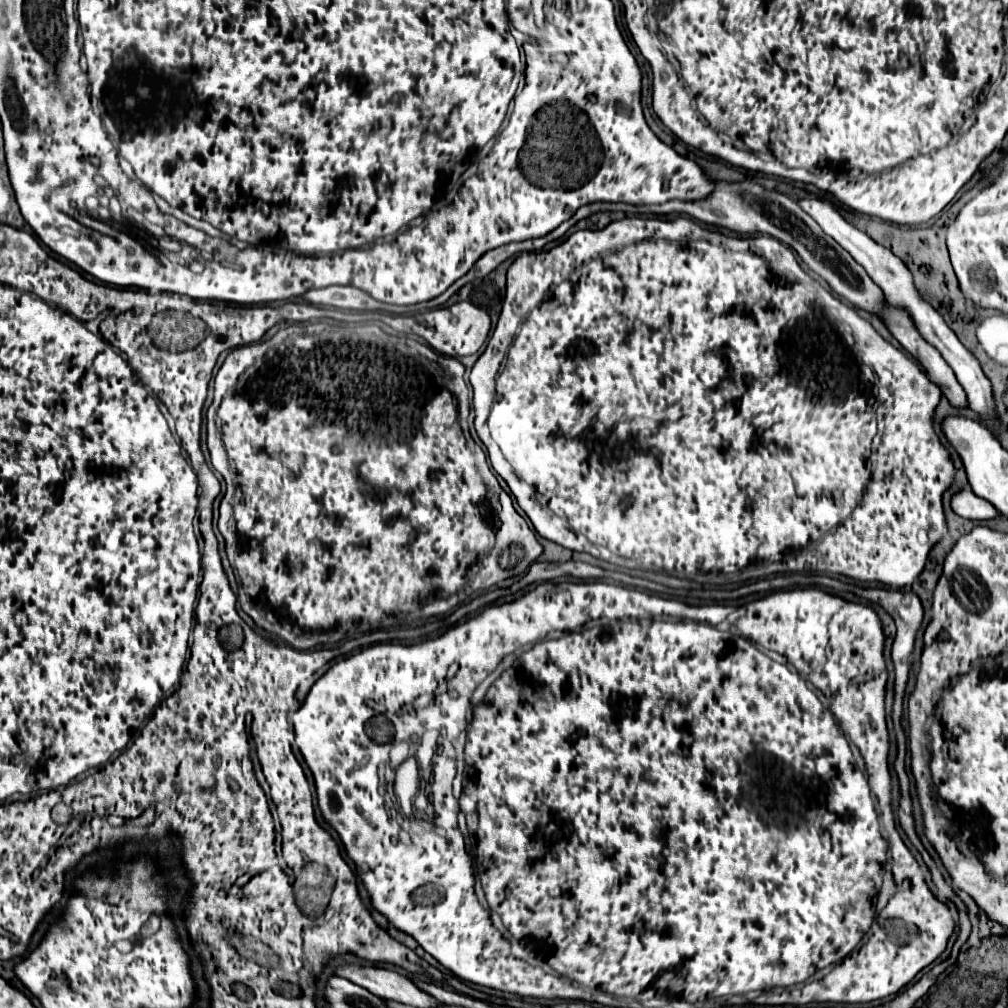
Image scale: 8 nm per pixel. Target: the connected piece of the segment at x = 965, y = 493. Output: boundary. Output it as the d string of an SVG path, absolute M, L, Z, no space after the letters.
M965 488L953 496L951 508L955 514L959 514L961 518L967 518L967 520L993 520L993 518L997 518L995 506L991 506L989 502L983 502L983 498L975 496L969 488Z

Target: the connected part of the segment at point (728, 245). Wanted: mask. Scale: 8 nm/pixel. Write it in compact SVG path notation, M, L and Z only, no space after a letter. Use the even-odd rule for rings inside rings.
M634 216L611 222L603 230L579 230L579 232L571 234L565 242L561 242L559 246L555 246L555 248L551 248L547 252L523 252L523 254L519 254L515 258L515 262L507 270L507 294L505 294L501 316L499 316L499 324L497 324L491 340L487 342L485 352L479 356L479 360L475 362L475 366L471 370L471 386L473 386L475 430L477 430L479 438L481 438L481 442L487 446L493 470L507 482L507 486L509 486L511 494L515 496L517 504L525 510L525 514L533 522L533 528L543 538L549 538L549 540L553 540L553 542L557 542L557 544L561 544L561 546L569 550L587 552L587 554L591 554L595 558L609 560L609 562L619 566L643 571L659 570L663 573L673 574L673 576L687 578L687 580L695 580L695 582L701 582L701 584L745 582L745 580L751 580L751 578L767 578L767 576L779 574L779 572L781 574L785 574L785 572L823 572L823 574L847 576L847 578L853 578L853 580L859 580L859 582L881 582L885 586L891 586L891 588L899 590L899 588L905 588L905 586L909 586L909 584L913 584L917 580L917 576L925 568L925 562L927 562L927 556L929 556L931 548L947 534L947 522L945 522L941 498L943 498L943 492L955 480L955 466L953 466L949 450L941 444L941 440L939 440L939 436L935 434L935 428L933 428L933 416L935 416L935 408L937 408L939 398L941 398L941 390L927 378L927 374L923 370L919 370L919 366L913 360L909 360L901 350L897 350L887 340L883 340L875 332L875 328L859 315L856 308L843 304L837 296L832 294L828 287L806 274L799 266L795 254L785 244L781 244L779 240L775 240L771 236L735 238L719 234L719 232L709 232L709 230L701 228L699 224L695 224L689 218L659 220L657 217ZM859 350L863 350L862 362L873 368L875 374L877 374L877 385L879 385L877 404L879 404L879 410L889 410L876 411L877 416L875 416L875 406L873 406L871 382L865 382L865 366L863 366L863 376L861 376L861 360L855 358L857 356L855 352L859 352ZM779 356L783 356L787 362L781 362ZM805 374L809 374L809 390L805 390ZM485 418L489 418L491 434L489 434L489 430L485 430Z

